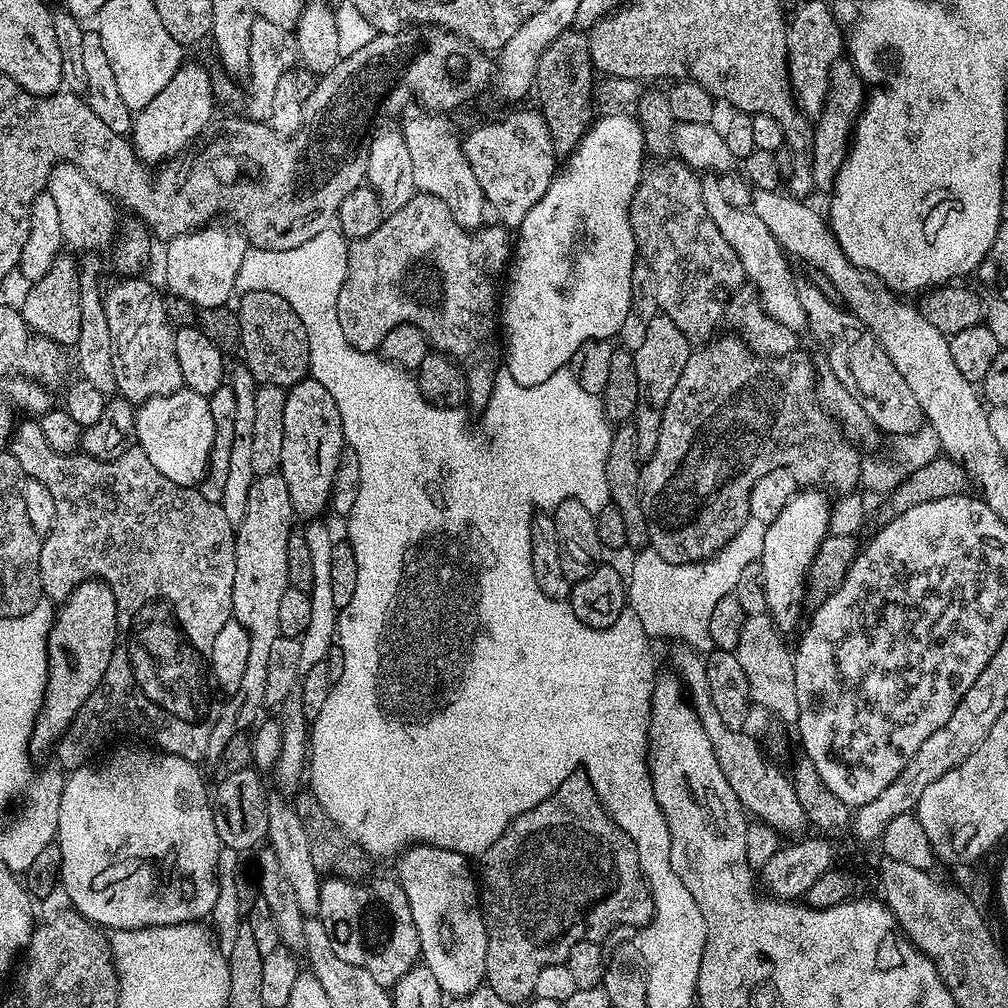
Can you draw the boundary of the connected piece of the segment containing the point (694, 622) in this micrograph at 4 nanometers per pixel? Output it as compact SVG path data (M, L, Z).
M749 518L722 551L700 564L666 562L666 558L651 546L637 551L632 573L626 576L626 604L631 612L638 614L638 622L642 622L645 634L650 638L669 636L701 654L713 651L710 617L714 606L722 598L733 595L738 578L742 578L742 570L759 561L767 529L768 525Z

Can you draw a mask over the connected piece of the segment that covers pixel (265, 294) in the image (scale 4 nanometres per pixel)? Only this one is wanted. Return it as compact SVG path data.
M254 290L244 292L241 295L240 308L240 347L239 351L244 352L243 367L254 374L257 385L273 384L285 390L295 386L299 380L305 379L310 372L310 342L306 338L306 326L302 326L302 318L294 314L290 302L278 294L270 294L270 290Z

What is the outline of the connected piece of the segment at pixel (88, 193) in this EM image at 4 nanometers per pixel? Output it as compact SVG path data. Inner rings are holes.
M57 164L48 176L46 196L52 199L52 204L56 207L56 220L60 223L58 231L65 245L68 243L72 248L85 248L85 253L88 254L100 254L103 253L103 248L113 247L118 236L117 207L111 196L104 195L97 184L90 182L87 173L75 164Z

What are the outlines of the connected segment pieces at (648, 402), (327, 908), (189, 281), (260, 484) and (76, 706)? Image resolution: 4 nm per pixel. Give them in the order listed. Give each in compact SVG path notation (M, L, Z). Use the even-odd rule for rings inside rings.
M657 314L650 318L650 326L646 326L646 339L643 340L642 346L634 354L636 361L636 371L640 373L642 397L639 415L639 446L640 452L648 455L652 452L654 443L656 443L656 432L659 432L660 408L667 399L668 392L672 391L672 385L676 382L676 377L680 374L680 369L686 369L686 362L694 351L693 345L670 322L670 318L663 314Z
M325 879L320 886L318 919L330 938L334 954L342 962L364 968L366 974L374 977L374 982L391 986L421 959L418 926L414 926L406 890L395 879L371 880Z
M205 226L202 228L197 228L191 232L186 233L184 236L179 236L173 240L167 241L166 248L168 248L168 253L164 256L164 276L168 279L168 288L176 296L181 296L179 299L181 301L187 302L198 308L222 308L229 303L228 299L231 298L232 292L237 291L236 279L238 278L238 272L242 270L242 260L246 258L246 254L250 250L250 245L248 243L248 237L244 235L243 231L235 230L236 232L231 232L228 228L212 228L216 226Z
M271 472L257 476L250 486L250 495L246 497L246 518L235 525L236 545L234 546L234 594L232 595L232 614L234 619L245 628L249 636L259 638L267 632L279 633L278 602L289 588L288 571L286 570L286 542L290 542L294 525L294 509L290 502L290 489L286 487L283 476Z
M83 580L59 605L48 635L48 689L44 692L44 706L38 714L28 743L29 756L52 756L57 751L57 745L63 739L66 730L90 698L90 694L94 694L94 690L99 688L110 666L110 658L116 653L116 641L120 635L119 617L116 596L105 580Z

